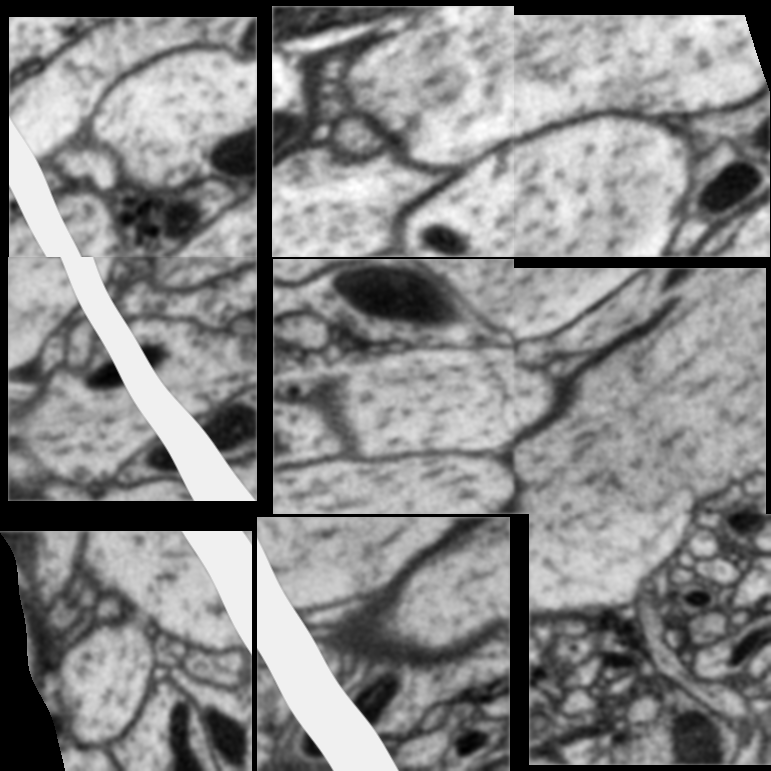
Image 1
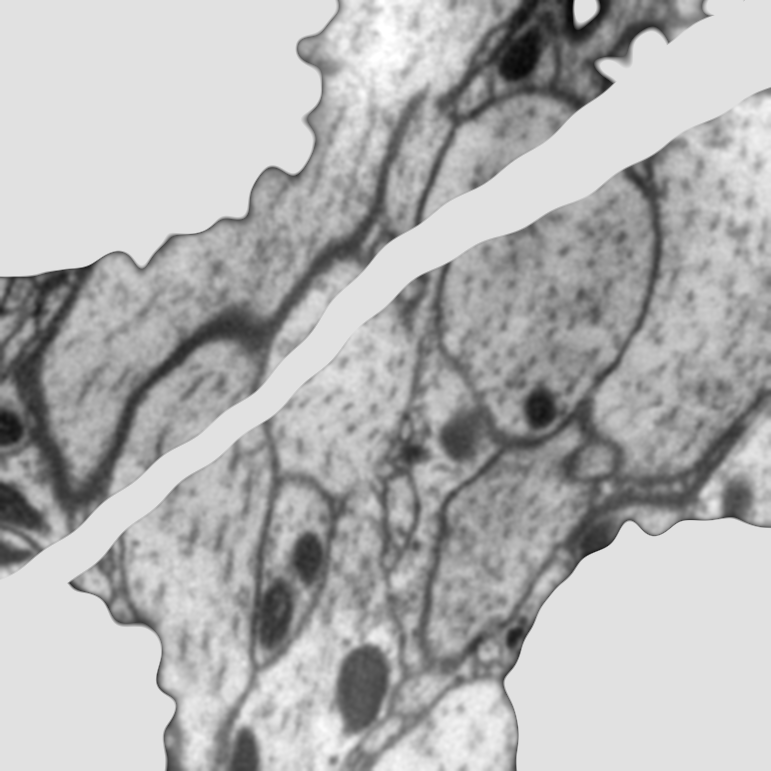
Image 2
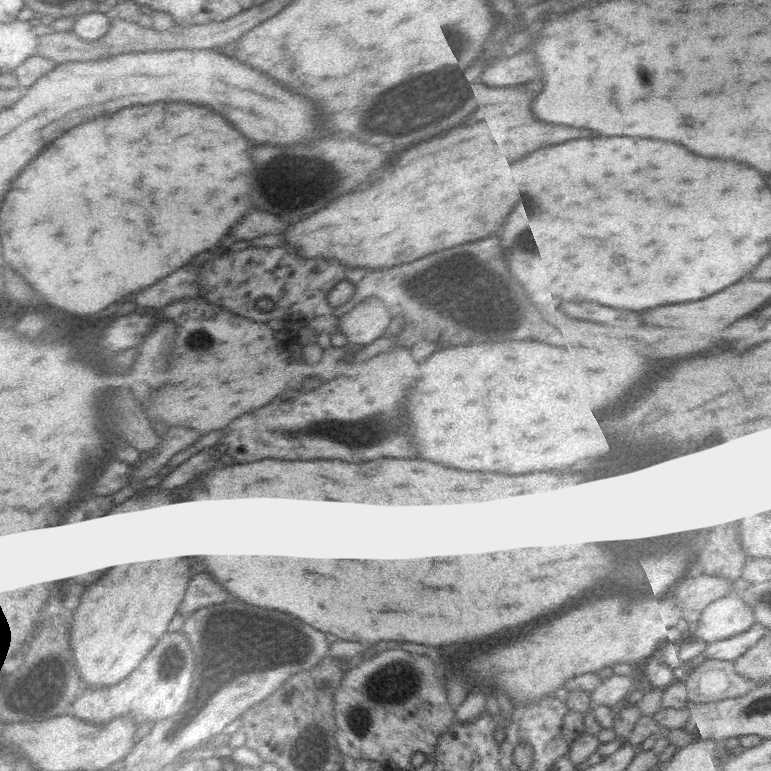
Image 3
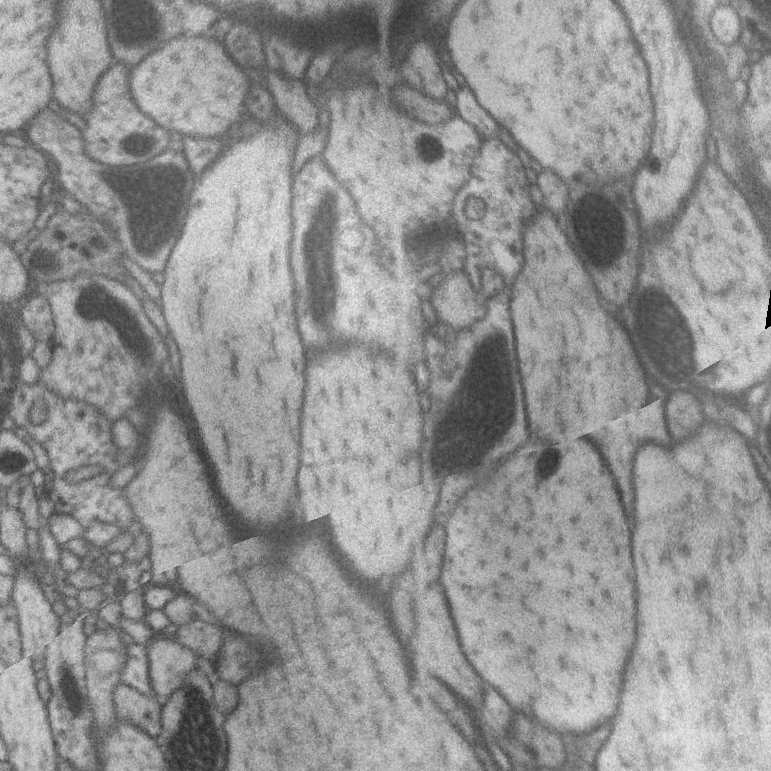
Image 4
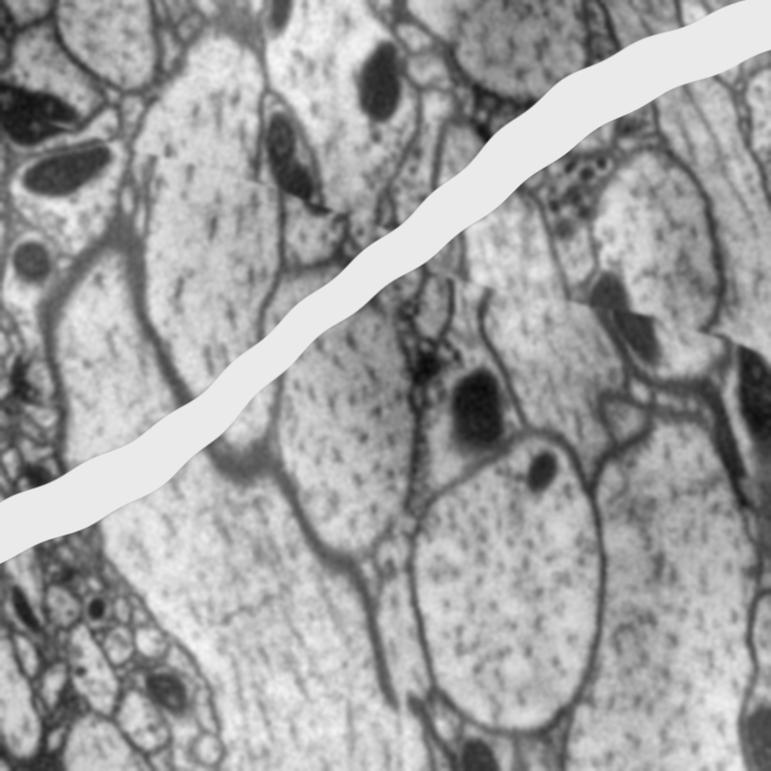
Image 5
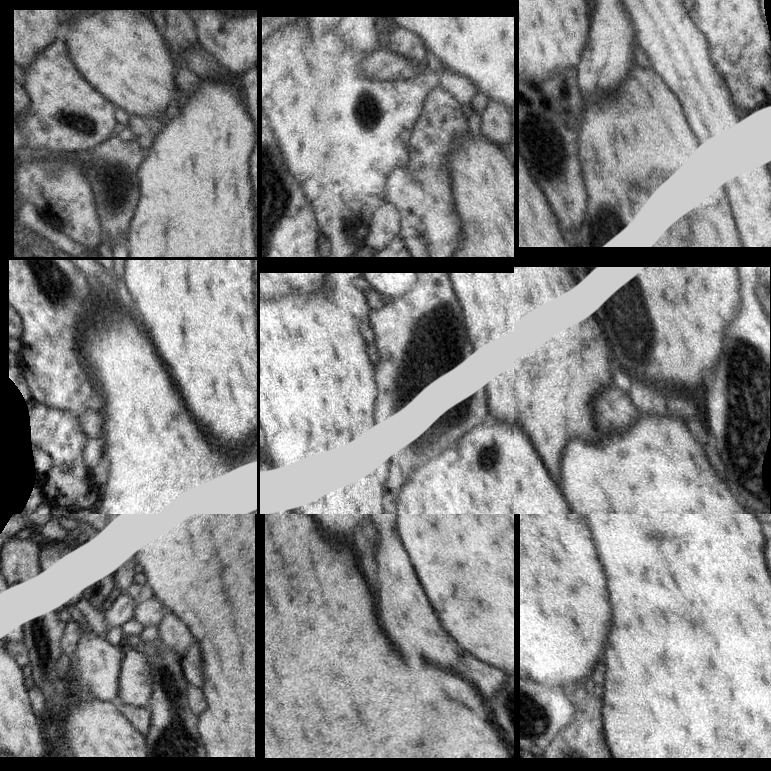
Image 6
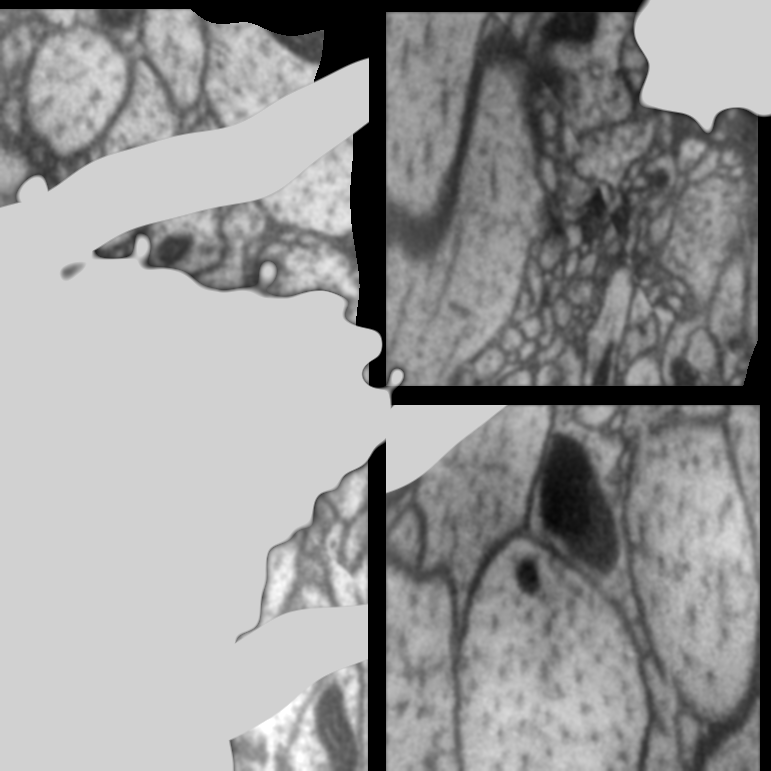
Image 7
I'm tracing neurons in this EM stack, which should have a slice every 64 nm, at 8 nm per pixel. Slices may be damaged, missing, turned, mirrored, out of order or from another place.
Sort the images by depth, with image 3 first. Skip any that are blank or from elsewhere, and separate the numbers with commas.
3, 4, 7, 6, 1, 5, 2

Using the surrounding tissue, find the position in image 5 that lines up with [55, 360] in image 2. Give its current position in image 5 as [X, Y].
[56, 328]

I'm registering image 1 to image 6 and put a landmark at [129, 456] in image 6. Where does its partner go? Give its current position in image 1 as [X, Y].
[564, 580]

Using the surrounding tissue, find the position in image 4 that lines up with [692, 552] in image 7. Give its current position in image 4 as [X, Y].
[356, 449]

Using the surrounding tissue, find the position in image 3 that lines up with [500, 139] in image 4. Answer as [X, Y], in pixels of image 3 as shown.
[188, 271]

